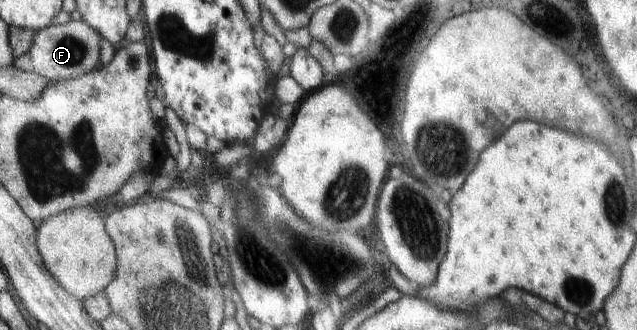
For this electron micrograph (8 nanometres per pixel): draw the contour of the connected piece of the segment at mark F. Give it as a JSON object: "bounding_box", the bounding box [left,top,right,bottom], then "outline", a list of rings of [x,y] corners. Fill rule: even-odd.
{"bounding_box":[16,19,103,81],"outline":[[[83,19],[54,24],[38,32],[33,51],[29,55],[17,58],[16,66],[23,71],[41,73],[53,81],[81,79],[102,67],[101,39],[103,38],[97,29]]]}

